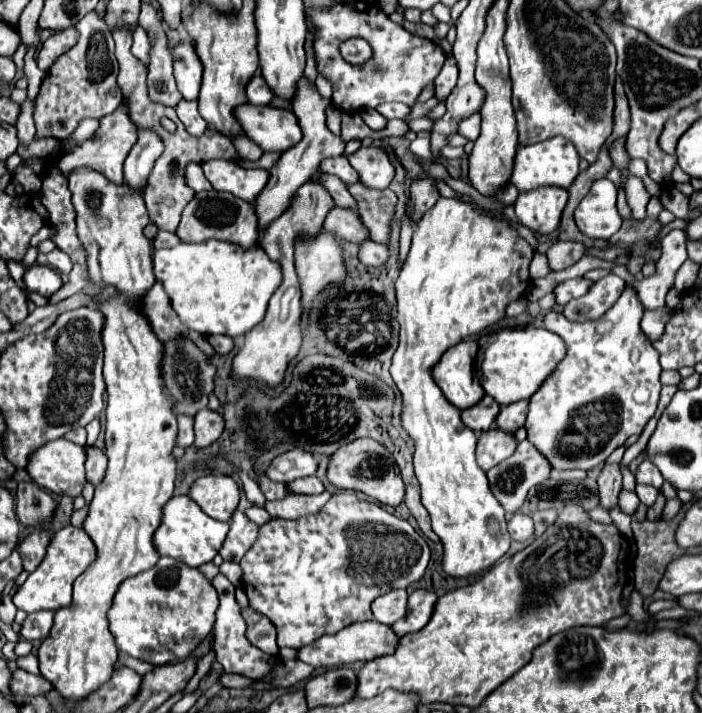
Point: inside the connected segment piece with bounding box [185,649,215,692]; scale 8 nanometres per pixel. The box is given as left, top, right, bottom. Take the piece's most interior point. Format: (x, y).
(203, 665)

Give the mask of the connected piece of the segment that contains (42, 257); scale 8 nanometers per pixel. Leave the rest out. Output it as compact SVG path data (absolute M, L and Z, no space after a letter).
M53 250L49 254L39 254L37 256L37 264L41 266L51 266L55 270L59 270L61 274L69 274L71 272L71 260L67 254L63 254L61 250Z

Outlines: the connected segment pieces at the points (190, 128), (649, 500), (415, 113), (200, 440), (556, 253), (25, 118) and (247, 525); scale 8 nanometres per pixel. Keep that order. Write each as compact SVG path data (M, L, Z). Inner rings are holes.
M181 100L175 106L175 112L191 136L199 136L199 134L203 134L203 130L207 130L207 122L203 122L203 118L197 112L197 100L193 100L193 102Z
M637 486L637 488L635 488L635 494L639 496L639 500L641 500L645 506L651 506L651 504L657 500L659 490L655 490L653 486Z
M431 98L431 100L427 100L427 102L417 102L417 104L413 106L409 118L423 118L423 116L425 116L425 114L435 106L435 104L437 104L435 98Z
M209 408L199 410L199 414L195 414L195 446L211 446L221 436L223 426L225 420L219 412L213 412Z
M555 242L547 250L547 262L551 270L565 270L583 258L587 246L577 242Z
M25 100L21 104L21 116L17 118L17 130L19 130L19 142L23 146L29 146L35 138L35 124L33 124L33 100Z
M235 510L231 518L231 530L219 550L223 560L239 562L245 556L245 552L251 548L251 544L255 542L257 530L259 530L257 524L253 524L241 510Z

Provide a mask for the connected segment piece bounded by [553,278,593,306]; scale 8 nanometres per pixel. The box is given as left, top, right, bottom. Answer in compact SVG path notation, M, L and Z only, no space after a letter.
M573 278L573 280L561 282L561 284L553 290L553 294L555 294L555 304L565 306L569 300L583 296L583 294L589 290L591 284L593 284L593 282L589 282L589 280L585 280L585 278Z

